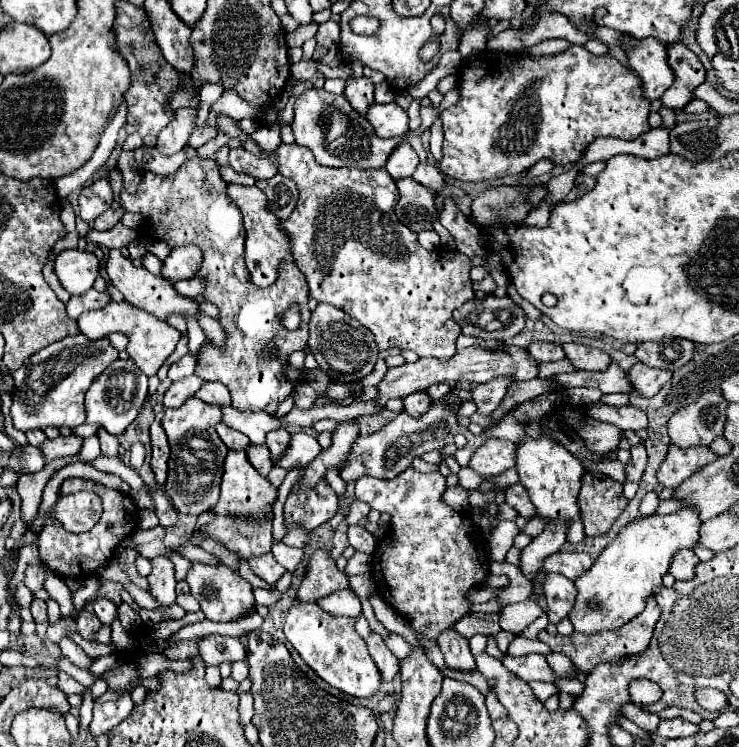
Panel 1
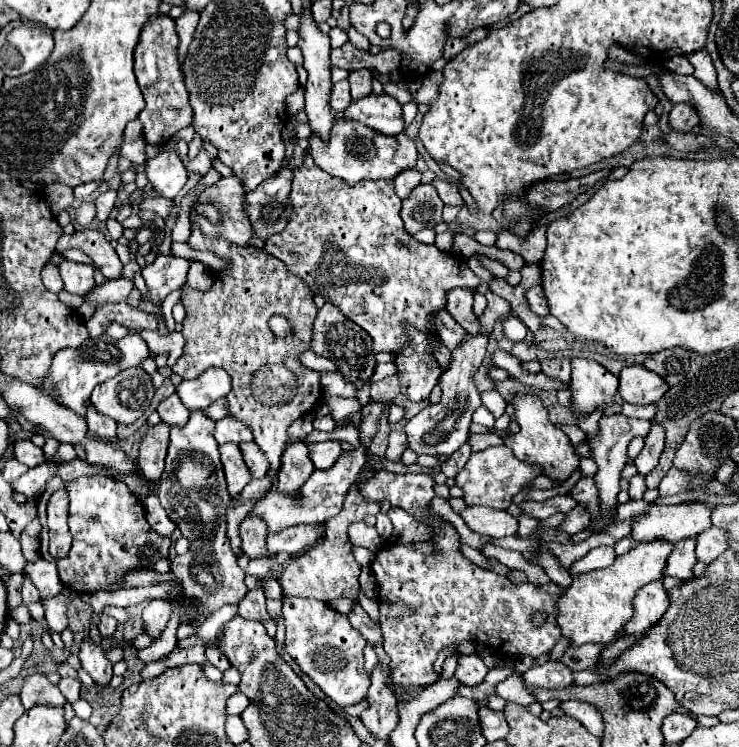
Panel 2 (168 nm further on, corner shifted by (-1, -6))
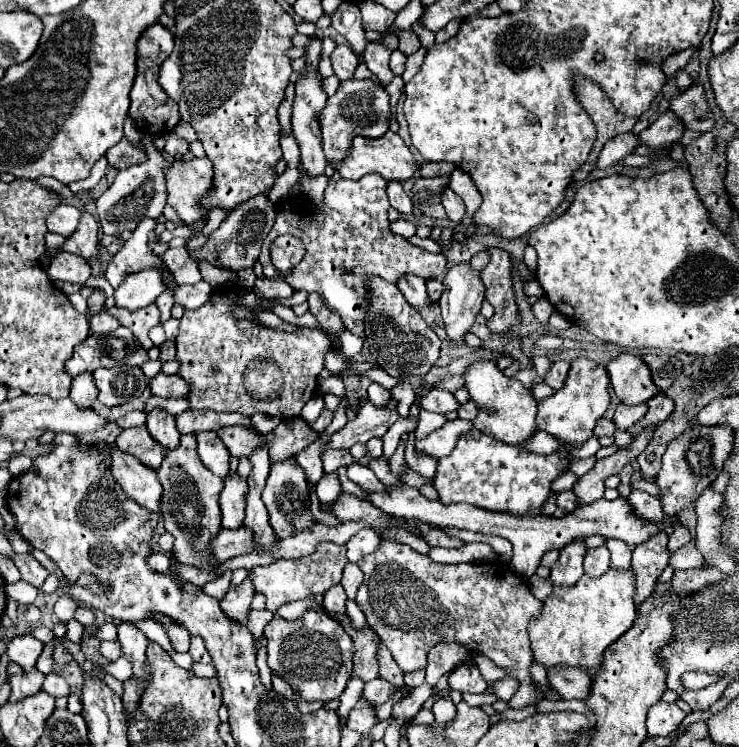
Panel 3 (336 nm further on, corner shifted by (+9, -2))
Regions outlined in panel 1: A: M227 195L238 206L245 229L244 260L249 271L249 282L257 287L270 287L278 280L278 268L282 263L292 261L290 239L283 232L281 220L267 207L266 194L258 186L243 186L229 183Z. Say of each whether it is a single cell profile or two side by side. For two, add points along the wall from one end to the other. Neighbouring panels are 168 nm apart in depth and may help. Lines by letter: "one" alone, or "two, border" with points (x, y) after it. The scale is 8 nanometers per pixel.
A: one

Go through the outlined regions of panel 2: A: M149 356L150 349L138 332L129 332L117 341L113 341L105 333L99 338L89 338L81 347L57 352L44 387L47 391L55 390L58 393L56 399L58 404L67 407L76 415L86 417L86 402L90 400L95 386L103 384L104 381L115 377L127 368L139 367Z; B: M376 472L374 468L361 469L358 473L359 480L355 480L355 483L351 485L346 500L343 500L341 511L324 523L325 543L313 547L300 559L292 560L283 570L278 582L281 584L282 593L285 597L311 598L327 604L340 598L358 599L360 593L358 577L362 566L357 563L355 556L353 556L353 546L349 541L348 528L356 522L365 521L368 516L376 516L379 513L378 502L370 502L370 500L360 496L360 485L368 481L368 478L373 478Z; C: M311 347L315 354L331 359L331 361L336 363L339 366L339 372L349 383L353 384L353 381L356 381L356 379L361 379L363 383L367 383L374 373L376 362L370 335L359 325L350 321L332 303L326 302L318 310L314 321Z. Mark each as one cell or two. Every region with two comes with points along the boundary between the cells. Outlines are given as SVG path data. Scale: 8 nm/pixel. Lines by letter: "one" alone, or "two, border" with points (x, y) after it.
A: one
B: one
C: one

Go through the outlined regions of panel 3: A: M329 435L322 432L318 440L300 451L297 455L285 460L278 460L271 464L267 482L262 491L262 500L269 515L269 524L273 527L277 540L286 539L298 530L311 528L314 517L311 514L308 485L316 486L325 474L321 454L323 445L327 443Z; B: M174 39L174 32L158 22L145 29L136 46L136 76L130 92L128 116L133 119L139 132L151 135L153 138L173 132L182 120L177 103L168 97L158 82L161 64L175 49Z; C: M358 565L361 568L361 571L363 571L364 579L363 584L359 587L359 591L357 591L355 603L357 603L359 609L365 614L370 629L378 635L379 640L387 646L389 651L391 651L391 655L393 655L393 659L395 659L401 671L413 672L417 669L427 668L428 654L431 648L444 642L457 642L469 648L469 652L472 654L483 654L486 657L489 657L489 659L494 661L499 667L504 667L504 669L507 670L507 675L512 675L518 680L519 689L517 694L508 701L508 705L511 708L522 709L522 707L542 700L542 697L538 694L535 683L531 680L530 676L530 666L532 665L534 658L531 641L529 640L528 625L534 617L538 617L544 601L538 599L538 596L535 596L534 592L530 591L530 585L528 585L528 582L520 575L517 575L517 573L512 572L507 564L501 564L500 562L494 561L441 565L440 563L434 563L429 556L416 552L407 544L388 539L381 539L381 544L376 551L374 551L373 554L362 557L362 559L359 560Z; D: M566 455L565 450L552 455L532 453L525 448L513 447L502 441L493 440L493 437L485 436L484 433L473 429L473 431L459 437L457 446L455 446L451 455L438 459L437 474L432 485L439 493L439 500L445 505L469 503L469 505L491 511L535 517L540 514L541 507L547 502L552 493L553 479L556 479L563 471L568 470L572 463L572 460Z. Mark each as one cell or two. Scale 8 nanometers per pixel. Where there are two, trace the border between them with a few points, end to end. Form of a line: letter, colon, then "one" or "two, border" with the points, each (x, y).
A: two, border (295, 456), (294, 458), (303, 470), (308, 484)
B: one
C: one
D: one

